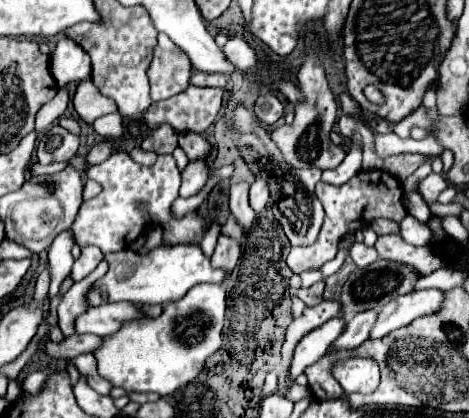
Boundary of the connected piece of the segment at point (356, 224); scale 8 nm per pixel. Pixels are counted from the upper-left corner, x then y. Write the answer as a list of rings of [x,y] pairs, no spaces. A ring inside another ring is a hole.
[[[368,170],[362,172],[358,176],[354,176],[350,182],[342,184],[342,186],[332,186],[332,184],[324,184],[318,182],[316,184],[316,196],[322,202],[324,210],[326,210],[326,218],[324,218],[324,226],[320,230],[320,238],[316,240],[316,244],[312,246],[294,246],[288,254],[288,266],[292,272],[300,274],[308,268],[320,268],[324,262],[332,260],[338,252],[338,242],[354,230],[364,228],[366,224],[370,224],[376,218],[388,218],[394,222],[400,222],[408,212],[402,204],[402,184],[398,180],[394,180],[392,176],[388,176],[388,172],[384,170]]]

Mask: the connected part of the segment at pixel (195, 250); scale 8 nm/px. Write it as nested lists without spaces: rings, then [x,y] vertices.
[[[158,246],[152,252],[140,256],[132,250],[120,250],[106,254],[108,272],[86,294],[88,306],[104,302],[132,302],[132,304],[166,304],[182,298],[192,286],[200,282],[224,282],[224,272],[214,270],[210,260],[198,246]]]

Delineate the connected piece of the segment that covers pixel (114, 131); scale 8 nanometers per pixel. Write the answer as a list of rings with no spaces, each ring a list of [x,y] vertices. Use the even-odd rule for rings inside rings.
[[[120,112],[102,116],[102,118],[98,118],[92,126],[94,126],[94,130],[98,132],[98,136],[104,138],[104,140],[118,140],[118,138],[122,138],[122,134],[126,132],[124,118],[122,118]]]

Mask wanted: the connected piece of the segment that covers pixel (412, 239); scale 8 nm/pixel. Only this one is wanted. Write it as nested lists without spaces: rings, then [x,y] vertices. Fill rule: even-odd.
[[[406,216],[402,222],[400,222],[400,236],[408,242],[408,244],[414,244],[414,246],[430,246],[430,240],[432,240],[432,232],[426,224],[418,222],[414,216]]]

